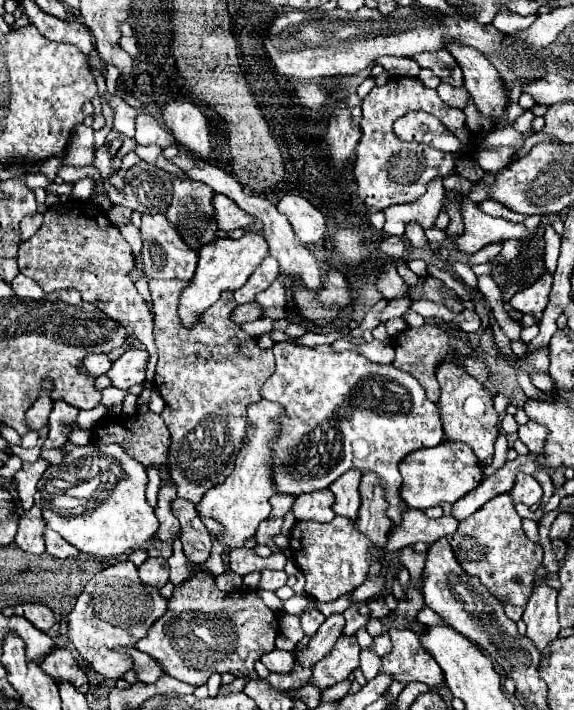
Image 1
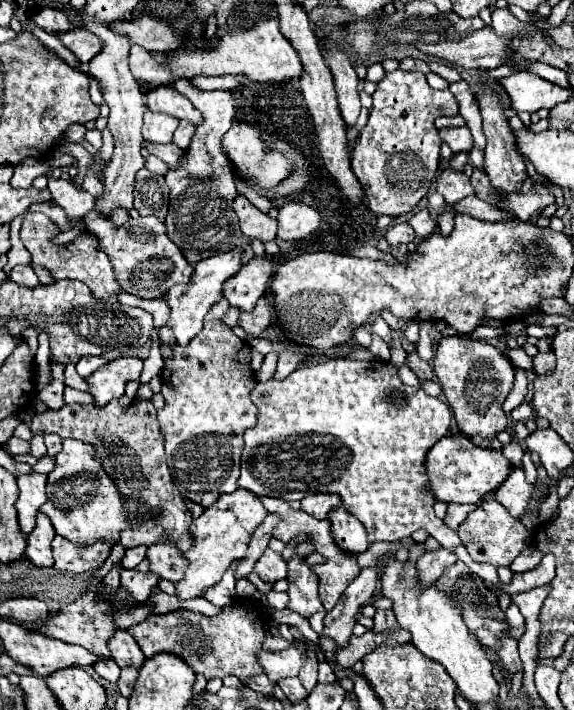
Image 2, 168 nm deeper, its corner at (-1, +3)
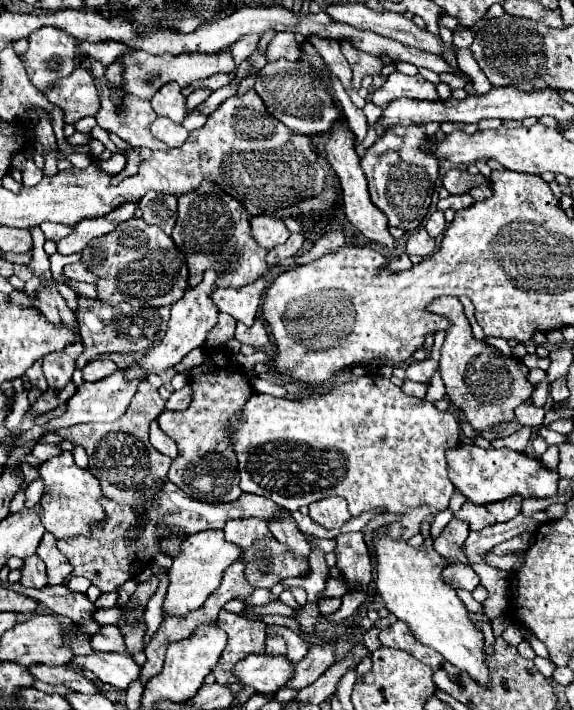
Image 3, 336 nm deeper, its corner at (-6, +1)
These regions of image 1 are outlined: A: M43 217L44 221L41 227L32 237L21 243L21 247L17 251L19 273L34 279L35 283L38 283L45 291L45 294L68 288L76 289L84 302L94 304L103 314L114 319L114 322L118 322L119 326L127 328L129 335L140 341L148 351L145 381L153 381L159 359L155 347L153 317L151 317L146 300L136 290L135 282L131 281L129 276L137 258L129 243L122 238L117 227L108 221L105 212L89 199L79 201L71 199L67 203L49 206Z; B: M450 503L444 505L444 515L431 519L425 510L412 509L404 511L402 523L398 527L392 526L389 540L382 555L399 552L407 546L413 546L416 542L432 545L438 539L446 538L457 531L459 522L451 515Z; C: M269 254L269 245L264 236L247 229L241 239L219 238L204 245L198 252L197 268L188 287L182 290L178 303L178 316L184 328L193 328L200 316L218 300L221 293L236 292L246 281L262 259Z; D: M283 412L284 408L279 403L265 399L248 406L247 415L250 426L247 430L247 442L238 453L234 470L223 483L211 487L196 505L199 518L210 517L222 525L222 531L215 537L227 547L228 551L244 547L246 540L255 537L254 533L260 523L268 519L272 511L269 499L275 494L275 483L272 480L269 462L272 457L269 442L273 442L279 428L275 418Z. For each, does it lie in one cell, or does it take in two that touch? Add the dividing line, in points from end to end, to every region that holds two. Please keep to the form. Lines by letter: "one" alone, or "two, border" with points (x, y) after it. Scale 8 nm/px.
A: one
B: one
C: one
D: one

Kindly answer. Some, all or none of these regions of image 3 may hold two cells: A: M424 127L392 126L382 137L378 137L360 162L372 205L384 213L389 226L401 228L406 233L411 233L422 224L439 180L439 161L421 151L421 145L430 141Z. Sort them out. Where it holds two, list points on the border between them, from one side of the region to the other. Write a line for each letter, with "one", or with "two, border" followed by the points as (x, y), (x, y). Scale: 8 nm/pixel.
A: one

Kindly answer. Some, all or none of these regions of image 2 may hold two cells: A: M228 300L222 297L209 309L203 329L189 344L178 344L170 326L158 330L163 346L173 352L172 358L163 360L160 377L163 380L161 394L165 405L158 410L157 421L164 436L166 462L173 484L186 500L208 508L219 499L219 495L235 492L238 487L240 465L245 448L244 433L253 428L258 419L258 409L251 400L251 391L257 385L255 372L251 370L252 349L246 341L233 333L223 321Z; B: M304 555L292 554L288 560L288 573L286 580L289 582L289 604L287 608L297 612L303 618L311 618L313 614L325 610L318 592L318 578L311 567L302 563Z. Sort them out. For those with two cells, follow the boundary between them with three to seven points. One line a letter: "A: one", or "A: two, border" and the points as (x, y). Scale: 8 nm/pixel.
A: one
B: one

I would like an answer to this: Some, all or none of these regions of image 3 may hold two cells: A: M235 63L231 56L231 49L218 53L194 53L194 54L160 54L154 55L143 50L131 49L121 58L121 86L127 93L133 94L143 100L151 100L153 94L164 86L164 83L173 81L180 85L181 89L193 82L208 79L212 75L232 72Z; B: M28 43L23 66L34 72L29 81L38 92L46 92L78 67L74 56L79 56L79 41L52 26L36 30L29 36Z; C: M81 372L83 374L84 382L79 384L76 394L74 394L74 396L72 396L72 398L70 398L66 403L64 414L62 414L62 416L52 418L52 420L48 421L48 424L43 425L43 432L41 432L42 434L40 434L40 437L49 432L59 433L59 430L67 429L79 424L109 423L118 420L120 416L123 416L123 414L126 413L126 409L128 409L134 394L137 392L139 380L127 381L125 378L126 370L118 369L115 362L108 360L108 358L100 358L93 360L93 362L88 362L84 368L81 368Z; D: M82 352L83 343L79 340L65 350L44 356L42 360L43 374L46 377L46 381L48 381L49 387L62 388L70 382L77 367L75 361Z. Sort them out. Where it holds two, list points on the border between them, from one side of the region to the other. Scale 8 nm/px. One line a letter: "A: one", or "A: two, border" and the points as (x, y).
A: one
B: one
C: two, border (118, 369), (109, 373), (101, 380), (84, 382)
D: one

